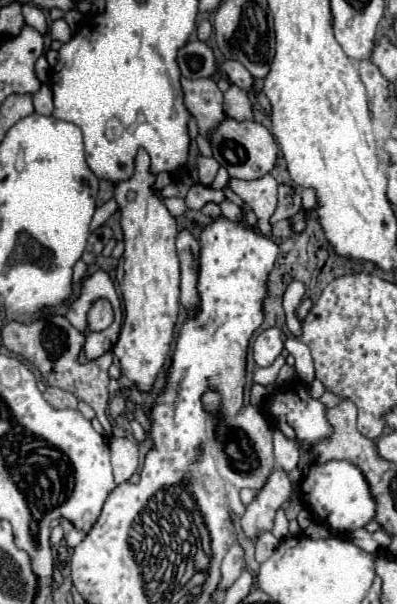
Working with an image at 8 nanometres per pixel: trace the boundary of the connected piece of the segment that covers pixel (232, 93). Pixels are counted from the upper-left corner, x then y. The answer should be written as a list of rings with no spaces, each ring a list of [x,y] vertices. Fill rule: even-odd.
[[[231,85],[225,91],[225,115],[233,117],[237,121],[245,121],[245,119],[253,119],[253,109],[251,109],[251,101],[247,97],[247,93],[243,89],[239,89],[237,85]]]

